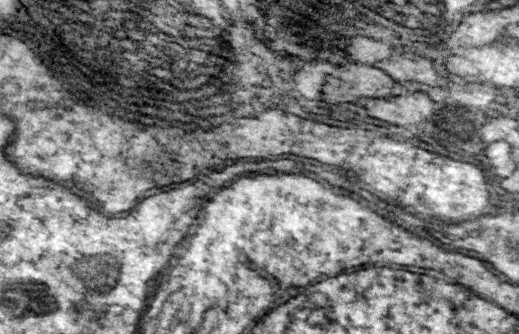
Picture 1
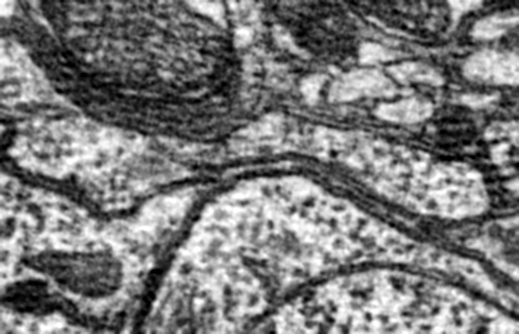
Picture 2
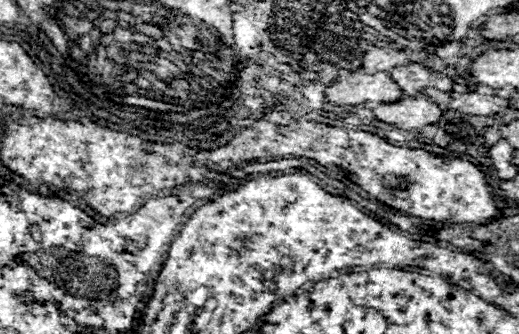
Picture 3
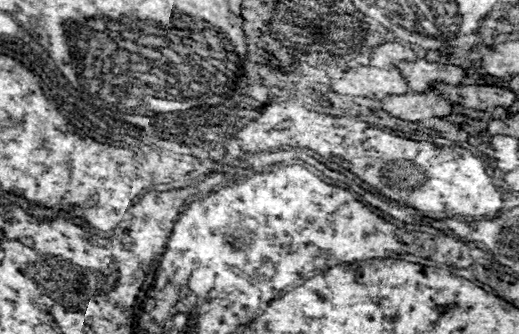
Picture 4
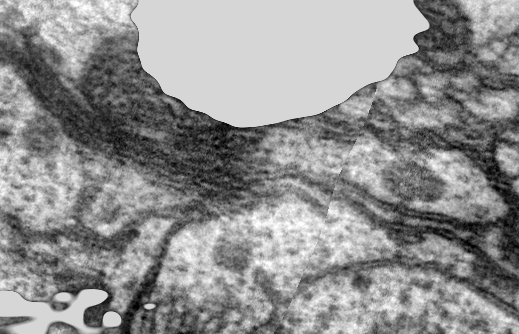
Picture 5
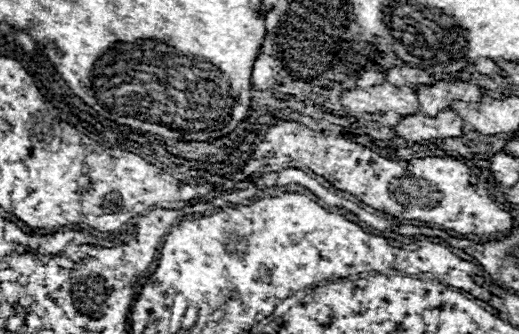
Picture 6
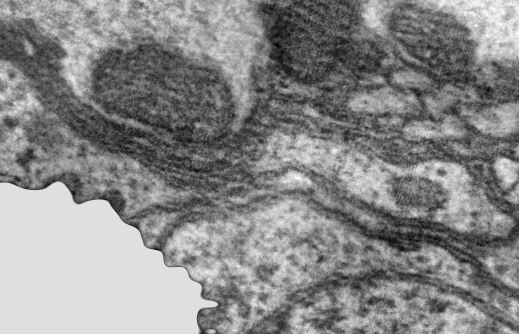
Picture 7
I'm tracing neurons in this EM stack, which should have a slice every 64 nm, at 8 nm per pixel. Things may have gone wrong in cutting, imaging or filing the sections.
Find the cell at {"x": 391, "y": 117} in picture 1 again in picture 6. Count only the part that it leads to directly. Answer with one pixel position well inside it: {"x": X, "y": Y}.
{"x": 449, "y": 125}

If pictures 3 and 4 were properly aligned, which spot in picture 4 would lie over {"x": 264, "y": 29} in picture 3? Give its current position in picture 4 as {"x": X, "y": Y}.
{"x": 266, "y": 19}

